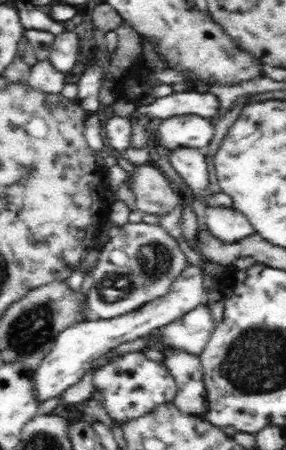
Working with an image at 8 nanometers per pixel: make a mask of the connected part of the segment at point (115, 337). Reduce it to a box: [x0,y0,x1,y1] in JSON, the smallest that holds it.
[36,266,204,402]

